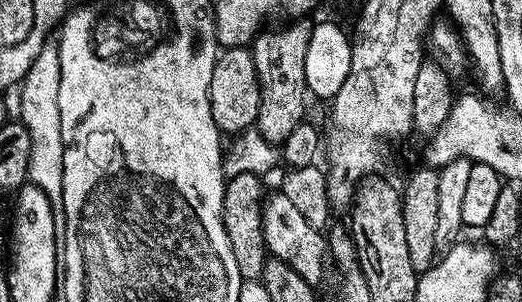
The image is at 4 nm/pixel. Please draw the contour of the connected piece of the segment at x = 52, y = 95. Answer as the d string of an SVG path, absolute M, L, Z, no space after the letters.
M47 42L39 58L31 62L31 70L27 70L19 85L20 92L19 120L31 136L28 183L43 190L54 206L60 205L63 198L63 130L59 122L59 50L56 43Z

